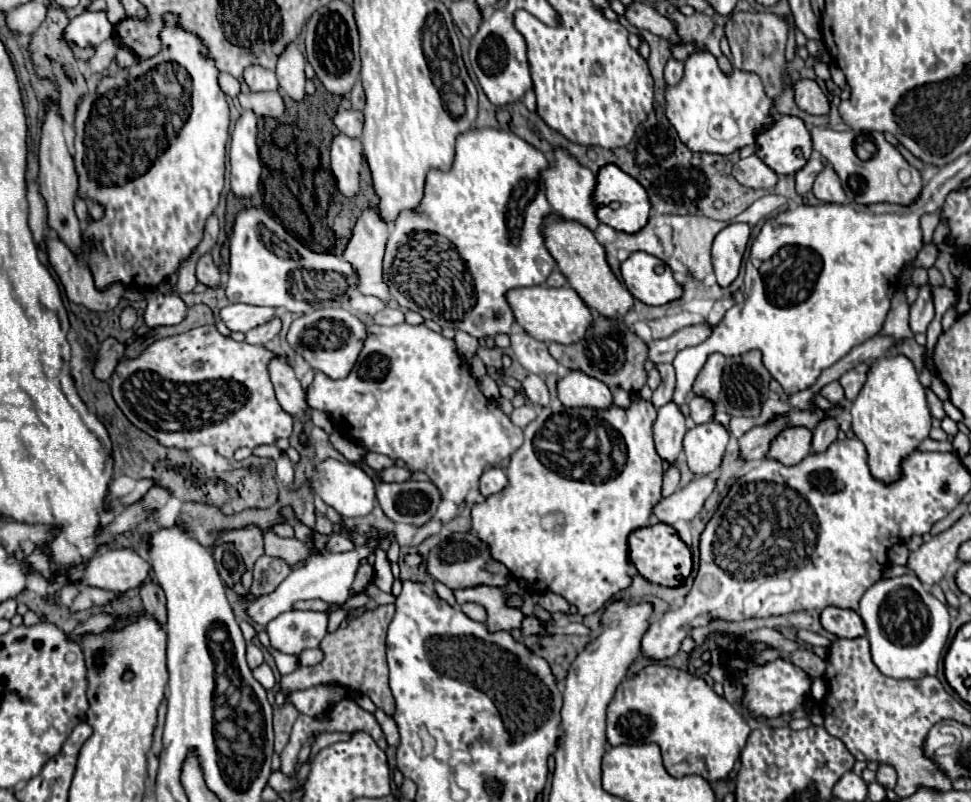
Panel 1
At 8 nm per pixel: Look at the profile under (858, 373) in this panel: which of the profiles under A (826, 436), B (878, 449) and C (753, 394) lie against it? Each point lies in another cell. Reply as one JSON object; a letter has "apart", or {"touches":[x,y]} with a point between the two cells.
{"A":"apart","B":{"touches":[862,385]},"C":"apart"}

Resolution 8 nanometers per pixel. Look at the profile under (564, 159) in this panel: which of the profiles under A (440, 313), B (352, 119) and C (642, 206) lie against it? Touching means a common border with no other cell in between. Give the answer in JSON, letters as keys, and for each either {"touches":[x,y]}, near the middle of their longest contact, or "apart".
{"A":{"touches":[544,186]},"B":"apart","C":{"touches":[595,201]}}

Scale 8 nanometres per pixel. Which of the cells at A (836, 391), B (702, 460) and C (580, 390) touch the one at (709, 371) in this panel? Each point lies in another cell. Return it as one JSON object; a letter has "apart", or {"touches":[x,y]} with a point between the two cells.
{"A":"apart","B":"apart","C":"apart"}

